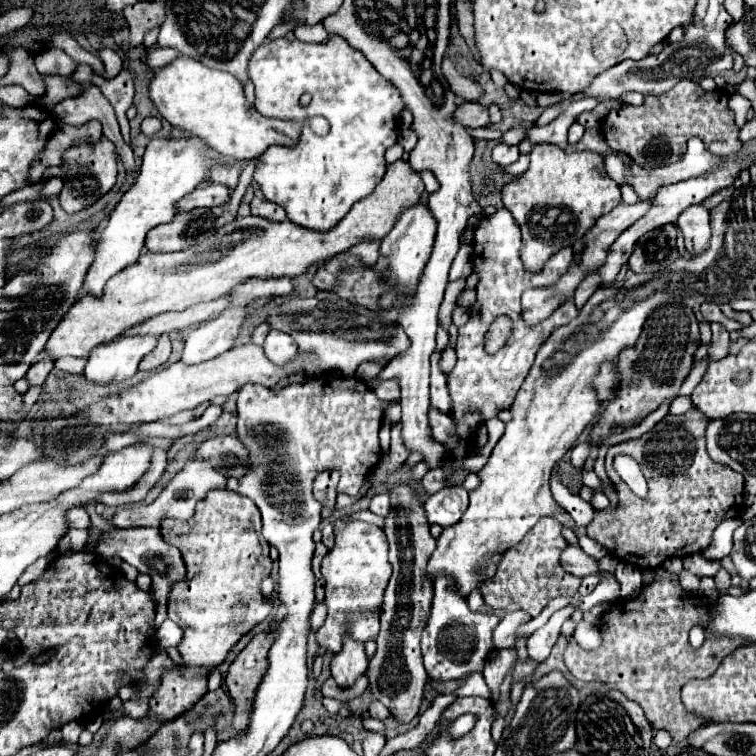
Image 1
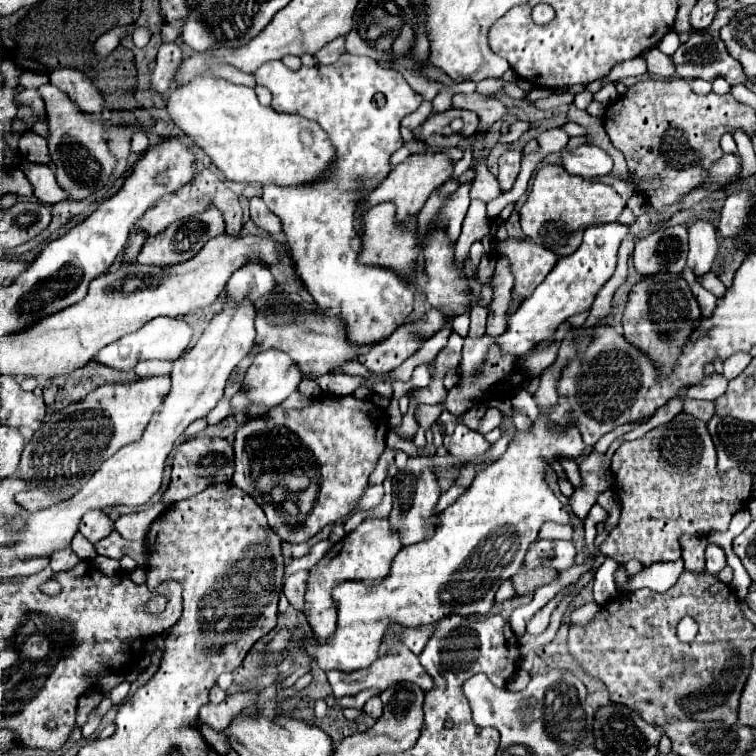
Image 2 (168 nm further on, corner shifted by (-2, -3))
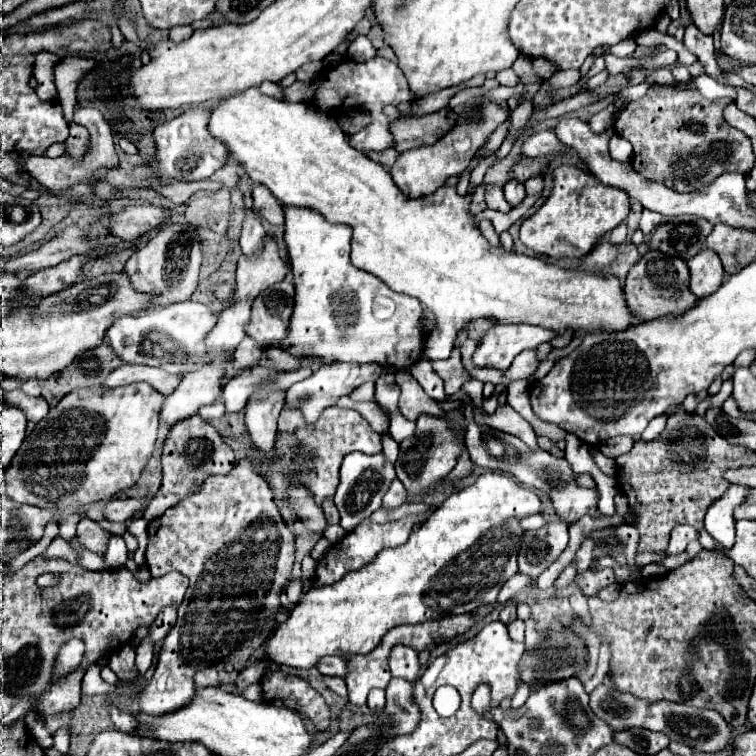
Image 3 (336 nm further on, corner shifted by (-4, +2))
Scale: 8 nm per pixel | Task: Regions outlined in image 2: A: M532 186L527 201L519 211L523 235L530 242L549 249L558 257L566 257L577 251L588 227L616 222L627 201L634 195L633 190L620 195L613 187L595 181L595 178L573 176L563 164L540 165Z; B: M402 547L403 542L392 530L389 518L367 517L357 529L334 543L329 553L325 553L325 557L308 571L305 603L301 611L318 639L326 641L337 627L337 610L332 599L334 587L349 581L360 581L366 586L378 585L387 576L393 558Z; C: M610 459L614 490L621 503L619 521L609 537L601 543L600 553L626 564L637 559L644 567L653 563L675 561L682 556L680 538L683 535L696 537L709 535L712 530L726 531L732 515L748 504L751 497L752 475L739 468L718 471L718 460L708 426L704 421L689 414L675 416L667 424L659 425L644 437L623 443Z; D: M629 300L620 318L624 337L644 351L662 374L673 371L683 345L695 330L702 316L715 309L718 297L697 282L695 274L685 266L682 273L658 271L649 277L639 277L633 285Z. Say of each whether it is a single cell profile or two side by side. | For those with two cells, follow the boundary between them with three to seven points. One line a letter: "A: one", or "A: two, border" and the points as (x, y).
A: one
B: one
C: one
D: two, border (682, 273), (682, 277), (696, 298), (702, 315)

